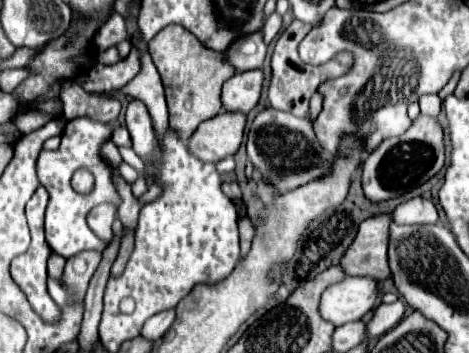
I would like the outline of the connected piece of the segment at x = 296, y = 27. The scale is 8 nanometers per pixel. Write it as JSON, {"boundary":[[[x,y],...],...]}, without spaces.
{"boundary":[[[294,20],[284,30],[284,34],[278,38],[278,42],[274,46],[274,54],[272,54],[272,82],[268,88],[268,100],[270,100],[272,108],[290,112],[294,116],[308,116],[310,114],[310,98],[318,90],[318,86],[330,78],[344,76],[354,66],[354,56],[350,52],[340,52],[338,56],[334,56],[330,62],[326,62],[322,66],[310,66],[310,64],[302,62],[298,56],[298,44],[310,32],[310,28],[312,26]]]}

